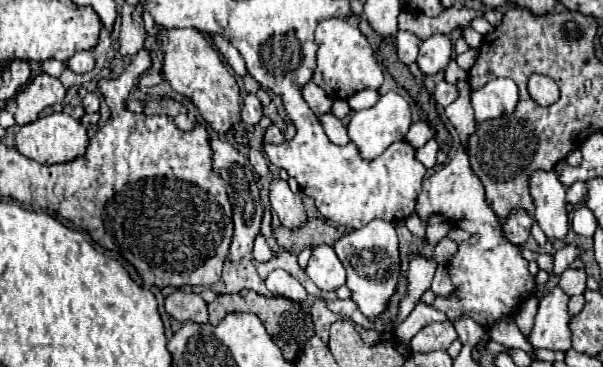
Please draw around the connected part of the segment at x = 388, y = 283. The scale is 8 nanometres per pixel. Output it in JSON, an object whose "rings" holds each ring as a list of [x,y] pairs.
{"rings":[[[373,219],[369,225],[355,229],[333,245],[337,257],[347,267],[347,287],[351,289],[351,299],[359,305],[361,313],[367,319],[375,319],[387,305],[389,297],[395,291],[399,277],[399,251],[397,251],[397,233],[395,223]]]}

